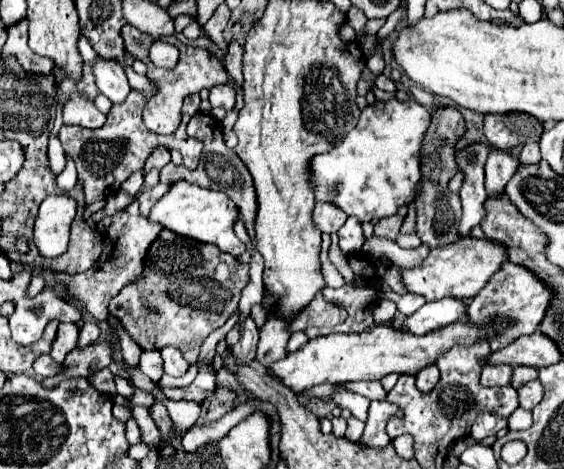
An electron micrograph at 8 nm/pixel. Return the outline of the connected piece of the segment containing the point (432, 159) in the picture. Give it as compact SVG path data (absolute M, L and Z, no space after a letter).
M444 108L432 114L432 124L424 136L422 144L422 184L420 184L420 194L414 200L418 208L418 224L416 224L416 234L420 236L422 244L436 248L436 246L448 246L456 240L460 240L458 234L458 224L460 224L460 198L458 194L452 194L448 190L450 178L458 172L458 166L454 162L454 142L458 136L466 132L464 118L456 108Z

